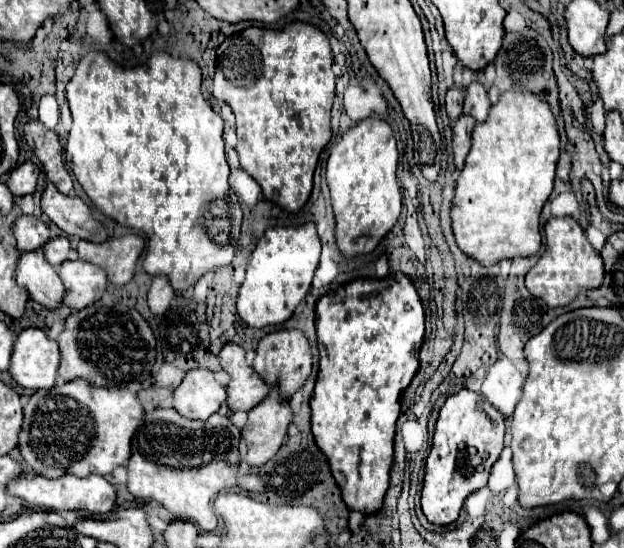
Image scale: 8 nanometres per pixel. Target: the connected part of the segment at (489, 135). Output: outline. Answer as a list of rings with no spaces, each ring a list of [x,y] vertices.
[[[506,91],[488,119],[476,125],[472,149],[456,181],[450,205],[452,233],[464,255],[490,267],[504,259],[532,257],[540,251],[540,211],[552,193],[560,137],[556,119],[536,95]]]

